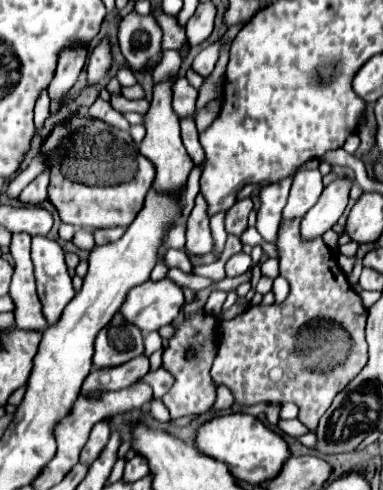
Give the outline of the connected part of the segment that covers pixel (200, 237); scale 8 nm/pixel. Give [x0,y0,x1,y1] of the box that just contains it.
[186,194,212,254]

